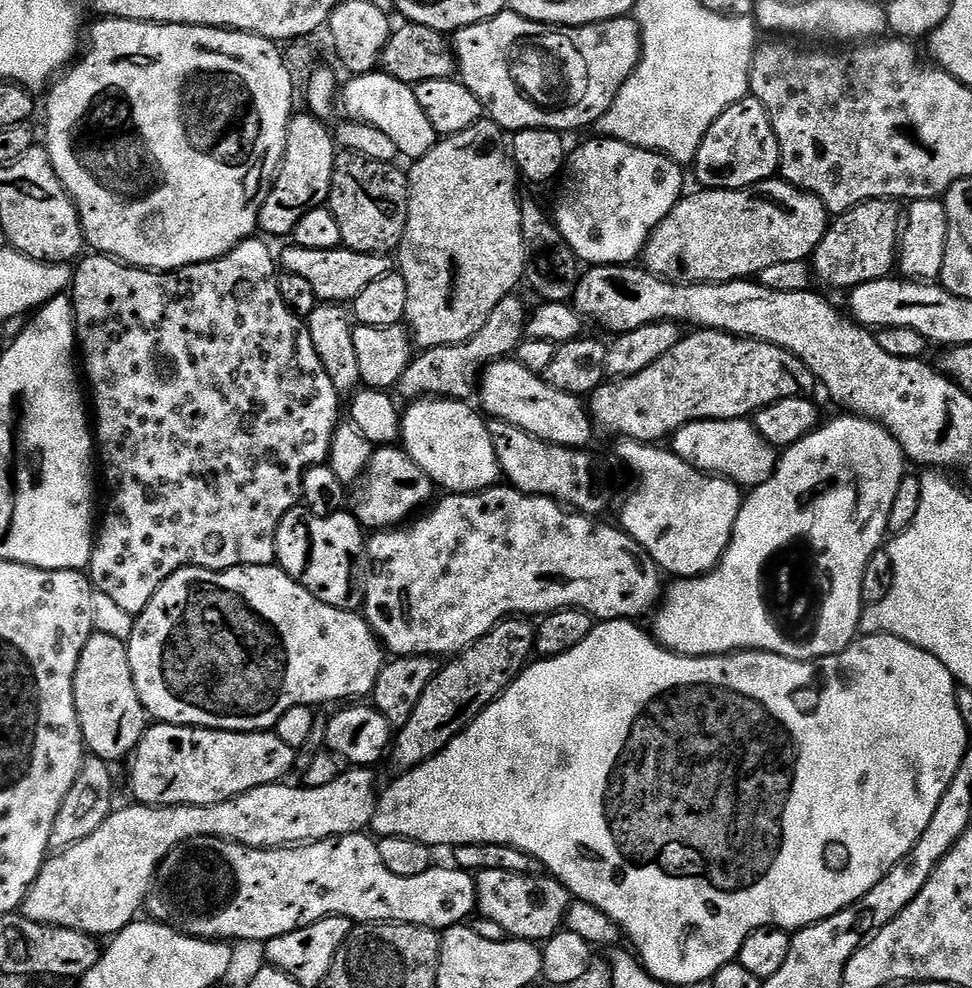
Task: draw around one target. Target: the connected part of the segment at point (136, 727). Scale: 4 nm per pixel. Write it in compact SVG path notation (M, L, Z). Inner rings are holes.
M93 631L78 658L74 674L74 706L85 749L99 760L127 761L136 751L150 717L138 698L130 670L128 645L110 634Z

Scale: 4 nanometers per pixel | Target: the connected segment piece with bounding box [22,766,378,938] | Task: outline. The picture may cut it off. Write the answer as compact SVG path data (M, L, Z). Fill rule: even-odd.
M352 766L326 786L306 788L277 782L246 790L241 796L234 796L226 802L198 806L197 804L174 804L162 808L152 808L149 804L133 803L132 808L113 811L112 815L90 834L64 852L49 855L44 861L36 881L30 886L22 905L22 915L39 924L53 924L70 930L84 932L97 938L111 938L133 923L141 915L148 894L152 891L156 871L160 863L187 840L199 836L213 836L232 840L247 848L287 848L306 844L314 840L329 840L335 836L355 836L363 833L374 818L378 799L376 776L371 767Z

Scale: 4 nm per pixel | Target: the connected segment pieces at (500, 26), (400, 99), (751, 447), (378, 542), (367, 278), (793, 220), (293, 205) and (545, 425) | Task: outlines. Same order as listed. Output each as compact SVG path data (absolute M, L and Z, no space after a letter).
M505 10L489 20L459 28L457 32L451 33L450 43L452 51L456 54L459 79L480 99L481 109L500 129L508 134L521 132L527 128L552 128L555 132L569 134L568 132L574 131L575 128L588 128L591 124L593 127L610 110L618 90L622 90L626 78L630 78L630 74L640 61L640 27L631 15L619 16L613 20L603 20L597 24L549 27L547 24L539 24L537 20L527 20L525 16L520 16L517 12Z
M382 70L367 72L361 76L352 76L349 84L343 85L338 96L339 107L344 107L344 112L349 121L358 124L369 124L372 128L382 130L390 142L394 142L397 153L401 157L409 156L409 161L415 162L434 147L438 134L434 126L430 126L430 118L422 110L416 97L413 85L398 82L398 78L387 76Z
M748 418L690 422L672 433L670 451L700 472L722 476L744 490L754 489L766 482L774 474L778 459L777 449L766 442L762 434L758 434L755 423Z
M493 486L481 492L441 495L440 501L437 499L427 511L417 515L407 526L376 530L367 537L363 559L368 560L368 569L365 572L363 569L362 572L362 615L372 628L372 633L376 635L377 640L393 657L435 656L448 658L453 654L463 652L474 642L478 642L478 638L482 638L502 620L540 618L549 612L556 612L559 608L580 608L600 622L605 620L636 622L641 619L639 616L646 615L645 617L647 617L659 605L662 599L662 584L660 588L662 569L644 553L644 547L641 544L634 542L625 534L623 528L619 526L611 528L608 524L599 524L596 521L599 519L583 512L569 510L565 505L559 504L549 496L527 496L517 488L500 487Z
M292 244L278 252L278 264L283 271L299 274L306 278L306 283L314 289L317 301L331 302L341 306L358 298L370 282L393 271L394 260L391 255L362 254L346 247L331 248L330 250L306 250L302 246Z
M779 178L763 180L749 188L695 191L689 191L670 214L662 218L642 253L643 267L673 284L725 284L731 280L759 277L766 266L778 266L778 262L807 261L818 242L822 242L830 223L830 213L819 198L809 196Z
M311 114L293 115L288 123L286 134L286 150L284 160L276 171L276 178L272 181L272 188L268 191L266 202L260 207L259 231L265 237L291 237L294 226L302 222L310 210L327 205L328 195L332 189L332 175L336 165L338 141L333 129L327 128L325 121L319 116Z
M515 358L495 360L480 373L479 400L479 407L491 419L506 422L534 438L545 440L547 444L561 444L564 448L584 450L592 440L592 417L581 397L554 390L554 386L544 381L543 376L530 374L530 370L526 370L526 366L519 364Z

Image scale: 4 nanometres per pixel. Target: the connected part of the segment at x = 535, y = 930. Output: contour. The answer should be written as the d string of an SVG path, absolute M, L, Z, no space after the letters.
M482 870L475 878L476 912L485 920L498 922L509 937L543 942L561 931L570 893L559 880L547 874L523 876L506 870Z

